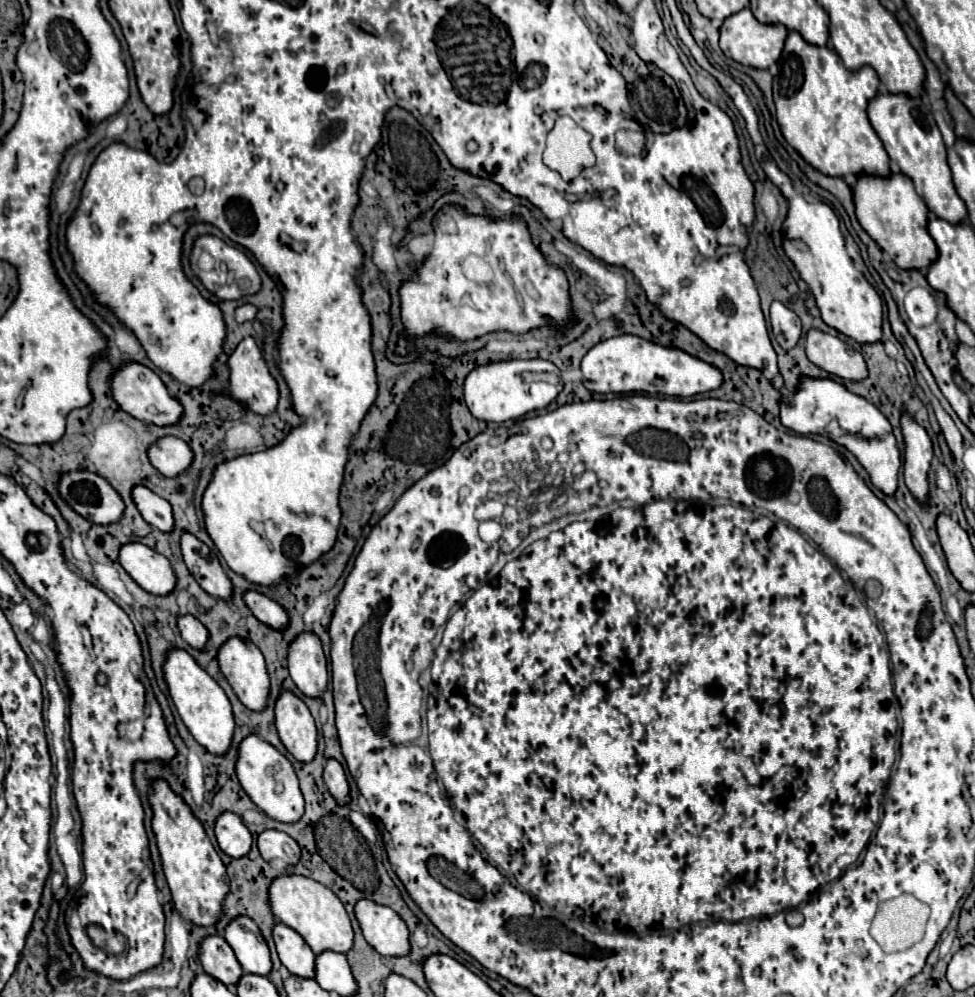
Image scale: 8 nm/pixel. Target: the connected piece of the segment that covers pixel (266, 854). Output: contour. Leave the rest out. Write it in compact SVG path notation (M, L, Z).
M267 829L261 831L257 837L257 847L263 859L283 859L285 863L297 863L301 857L301 849L295 843L295 839L291 839L287 833L277 831L277 829Z

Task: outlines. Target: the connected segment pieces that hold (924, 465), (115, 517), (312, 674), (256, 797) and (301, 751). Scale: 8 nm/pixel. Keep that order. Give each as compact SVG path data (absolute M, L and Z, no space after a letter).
M901 413L901 431L905 439L903 477L909 491L917 501L925 503L929 495L929 467L933 459L933 447L927 431L909 415Z
M85 469L61 473L59 495L73 511L97 525L119 521L125 509L119 493L103 477Z
M309 631L297 635L295 643L291 643L289 647L287 661L295 685L307 697L321 697L321 693L327 687L329 675L327 675L327 661L319 637Z
M247 735L241 741L239 757L237 757L237 763L235 763L235 773L237 773L237 779L243 787L243 791L247 791L249 799L267 817L283 821L283 823L295 823L303 817L305 801L303 801L303 795L301 795L299 781L297 781L297 775L293 771L293 765L289 763L289 759L283 753L279 753L265 739L261 739L257 735Z
M283 691L275 701L275 727L285 749L301 763L309 763L317 753L317 727L307 705Z

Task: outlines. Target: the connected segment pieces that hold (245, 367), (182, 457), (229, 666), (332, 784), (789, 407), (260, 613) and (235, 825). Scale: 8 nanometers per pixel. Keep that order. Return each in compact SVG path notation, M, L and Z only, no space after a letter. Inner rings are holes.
M245 337L235 351L229 355L227 359L227 367L229 367L229 389L225 391L225 395L231 395L233 399L237 399L245 409L259 413L259 415L271 415L277 407L277 383L271 377L271 373L267 371L267 365L263 361L261 349L257 347L257 343L253 341L253 337Z
M173 435L157 439L147 449L147 455L149 455L151 465L165 477L177 477L193 461L193 451L189 449L189 445L183 439L173 437Z
M229 637L219 647L217 661L219 661L219 669L223 671L225 679L233 687L239 701L253 711L263 711L267 705L267 695L269 695L269 675L265 669L265 659L261 651L255 647L255 643L251 643L249 639L241 639L241 637Z
M333 757L327 759L325 771L323 771L323 779L325 779L325 785L331 791L331 795L341 805L345 805L349 801L349 785L347 785L345 771L343 771L343 767L341 767L341 763L337 759L333 759Z
M803 375L803 391L793 393L789 403L781 403L781 423L801 435L817 433L827 435L835 443L847 447L857 461L863 465L863 469L869 473L871 483L881 489L887 495L893 495L897 489L897 473L901 467L901 453L897 449L897 441L893 437L893 429L887 421L887 417L867 399L851 393L845 385L833 381L833 379L807 379ZM831 421L837 421L841 435L829 433Z
M247 591L247 595L243 595L243 601L251 609L251 613L265 625L269 625L273 629L285 629L289 625L289 617L287 617L285 609L279 603L271 601L269 597L265 597L257 591Z
M225 811L215 819L215 837L217 837L219 849L225 855L237 857L237 859L247 855L253 843L253 837L243 825L243 821L231 811Z

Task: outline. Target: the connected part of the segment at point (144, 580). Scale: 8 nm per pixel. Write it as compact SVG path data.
M127 543L119 549L119 563L131 579L153 595L169 595L177 577L169 559L143 543Z

